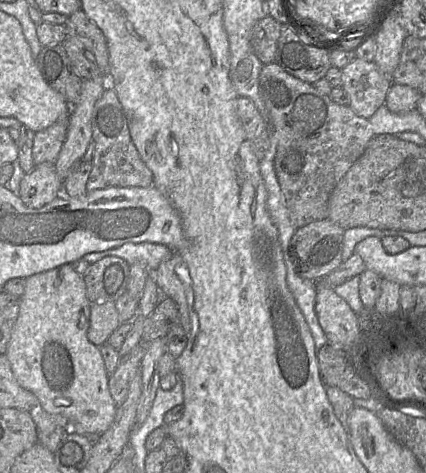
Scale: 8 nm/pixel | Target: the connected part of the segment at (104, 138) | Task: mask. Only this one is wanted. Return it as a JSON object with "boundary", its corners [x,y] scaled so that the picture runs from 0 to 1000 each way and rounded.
{"boundary":[[[251,182],[225,216],[214,249],[214,271],[221,328],[216,359],[202,391],[207,406],[254,395],[347,397],[359,393],[359,368],[331,336],[308,294],[298,243],[265,184]]]}

